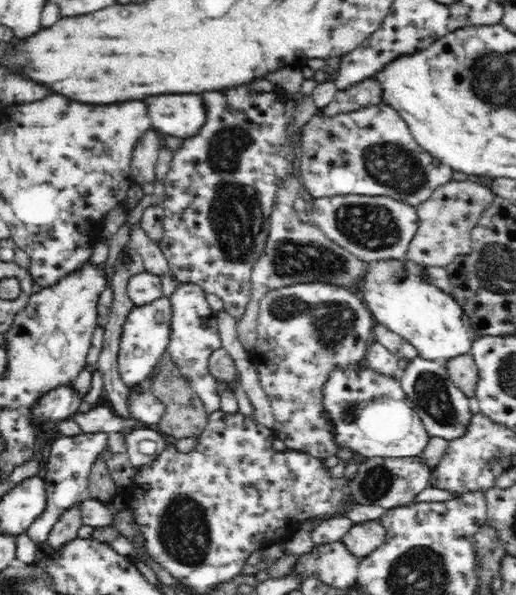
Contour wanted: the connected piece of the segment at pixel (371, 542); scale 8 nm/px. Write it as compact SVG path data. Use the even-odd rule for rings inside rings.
M371 520L355 524L354 527L340 539L340 542L356 558L377 550L388 538L386 523L381 520Z

